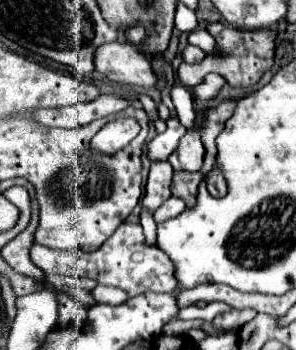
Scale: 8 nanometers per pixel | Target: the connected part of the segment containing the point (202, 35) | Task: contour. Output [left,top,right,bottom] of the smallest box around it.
[189,30,221,56]

